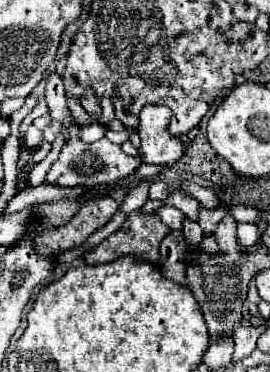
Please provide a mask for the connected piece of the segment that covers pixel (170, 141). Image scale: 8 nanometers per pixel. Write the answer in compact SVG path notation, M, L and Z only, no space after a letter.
M146 105L138 115L142 161L174 165L186 151L186 143L168 131L172 111L166 105Z

